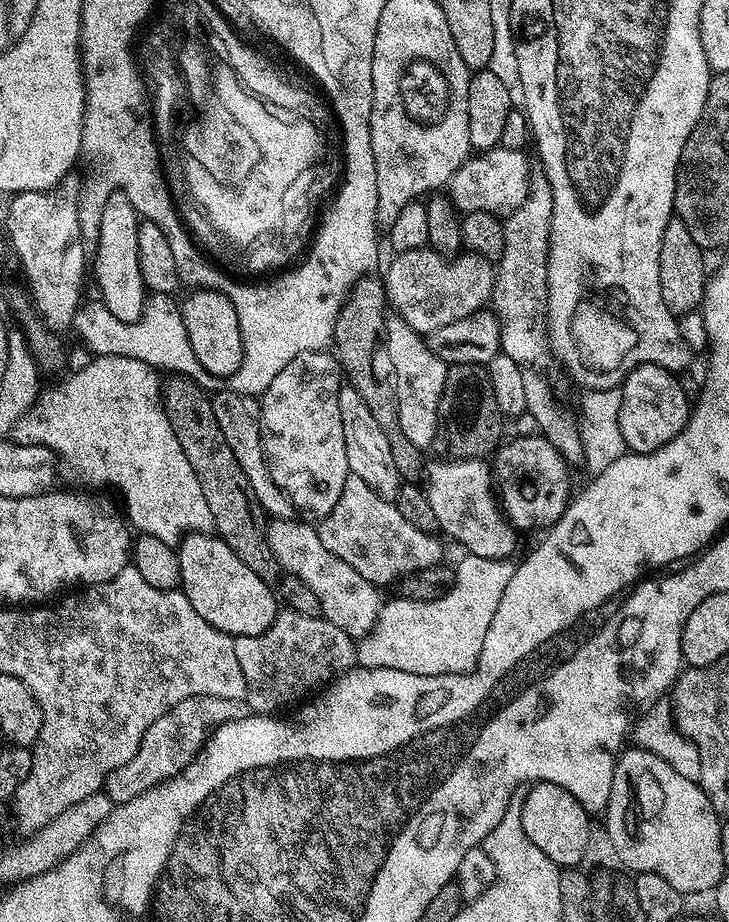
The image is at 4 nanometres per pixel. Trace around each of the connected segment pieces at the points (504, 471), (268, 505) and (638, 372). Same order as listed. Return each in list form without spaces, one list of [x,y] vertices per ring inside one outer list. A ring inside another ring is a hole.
[[[520,436],[509,444],[501,443],[490,460],[495,495],[502,503],[502,511],[508,523],[521,533],[528,532],[531,528],[547,530],[557,524],[568,508],[570,493],[573,491],[572,484],[568,481],[568,461],[558,454],[558,450],[554,450],[554,446],[550,446],[545,436],[533,436],[528,440]]]
[[[225,390],[211,397],[214,418],[218,418],[218,430],[222,430],[222,438],[226,438],[230,450],[234,450],[234,458],[238,458],[238,466],[242,466],[242,474],[250,478],[250,486],[264,507],[269,517],[286,520],[293,515],[294,509],[288,497],[274,486],[264,462],[264,448],[260,445],[260,402],[257,397],[247,396],[241,392]]]
[[[653,364],[638,366],[619,385],[622,406],[618,410],[618,426],[622,426],[625,449],[633,452],[653,452],[670,442],[683,430],[690,415],[690,403],[682,392],[679,379]]]

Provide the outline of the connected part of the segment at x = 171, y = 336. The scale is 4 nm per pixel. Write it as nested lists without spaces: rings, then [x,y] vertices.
[[[155,294],[149,295],[147,299],[144,301],[144,309],[142,310],[142,314],[136,319],[134,322],[130,322],[127,324],[126,322],[122,322],[118,318],[114,318],[112,314],[110,314],[110,310],[107,306],[104,305],[104,301],[99,298],[93,298],[93,300],[85,299],[83,303],[81,303],[80,309],[74,314],[74,318],[72,319],[72,327],[71,331],[73,333],[76,332],[76,336],[81,340],[79,342],[85,349],[89,352],[97,355],[97,356],[121,356],[122,358],[138,358],[138,362],[146,362],[150,367],[155,368],[160,372],[172,372],[168,374],[173,374],[185,379],[194,380],[197,384],[204,386],[207,385],[207,381],[209,382],[210,376],[202,369],[202,366],[199,364],[197,358],[195,358],[195,354],[192,350],[192,346],[190,346],[190,342],[188,340],[188,336],[186,334],[186,328],[184,328],[183,320],[181,319],[180,309],[177,306],[177,303],[174,301],[169,295],[163,294]]]

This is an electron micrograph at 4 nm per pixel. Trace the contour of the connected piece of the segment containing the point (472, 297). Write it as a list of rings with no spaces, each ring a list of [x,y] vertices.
[[[425,246],[397,252],[391,258],[392,265],[382,276],[387,303],[415,332],[427,334],[438,330],[438,326],[450,326],[450,322],[481,311],[491,301],[496,270],[493,261],[475,252],[446,257]]]

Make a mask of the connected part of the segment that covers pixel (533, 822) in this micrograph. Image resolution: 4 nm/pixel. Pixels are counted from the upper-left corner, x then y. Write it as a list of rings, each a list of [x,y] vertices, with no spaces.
[[[533,783],[520,808],[521,833],[559,868],[581,865],[592,831],[590,816],[572,794],[556,783]]]

